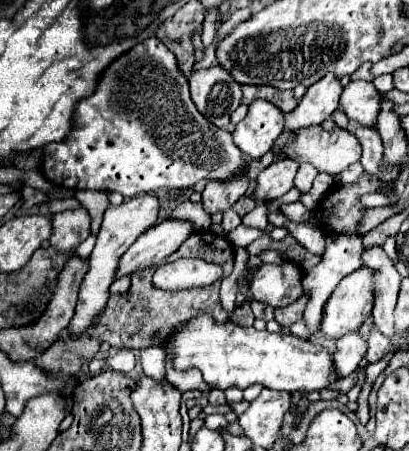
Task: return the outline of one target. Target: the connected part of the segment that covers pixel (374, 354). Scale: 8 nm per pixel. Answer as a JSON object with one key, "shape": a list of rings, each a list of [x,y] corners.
{"shape":[[[377,329],[369,335],[369,351],[367,351],[367,355],[365,355],[365,359],[369,361],[369,363],[377,363],[377,361],[381,361],[387,353],[391,353],[393,351],[393,347],[391,347],[391,343],[387,341],[387,337],[383,337]]]}

